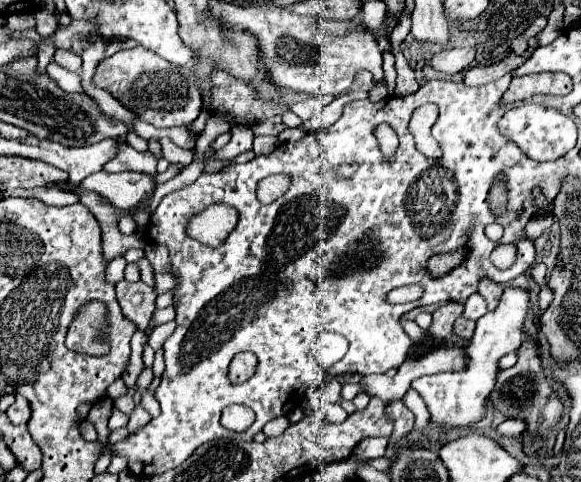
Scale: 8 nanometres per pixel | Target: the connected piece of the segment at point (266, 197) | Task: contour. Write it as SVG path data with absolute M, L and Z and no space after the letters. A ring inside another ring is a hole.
M275 174L275 176L267 176L265 180L259 182L259 188L257 188L257 198L263 202L263 204L269 204L277 198L281 198L287 188L289 188L291 180L283 174Z

